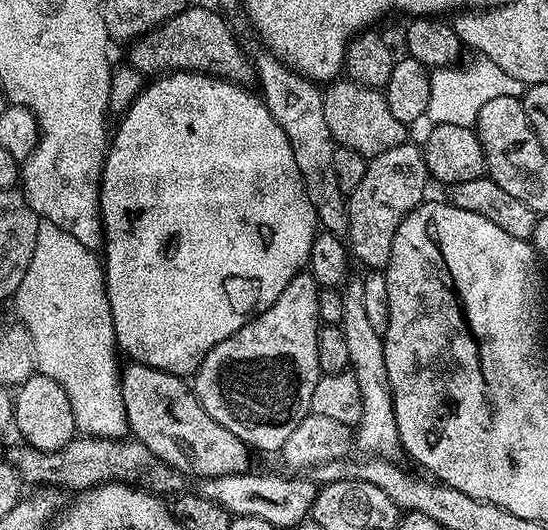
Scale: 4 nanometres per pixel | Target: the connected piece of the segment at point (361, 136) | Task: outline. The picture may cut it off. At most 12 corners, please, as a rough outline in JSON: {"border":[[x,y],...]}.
{"border":[[382,90],[323,91],[336,144],[368,157],[408,142]]}

